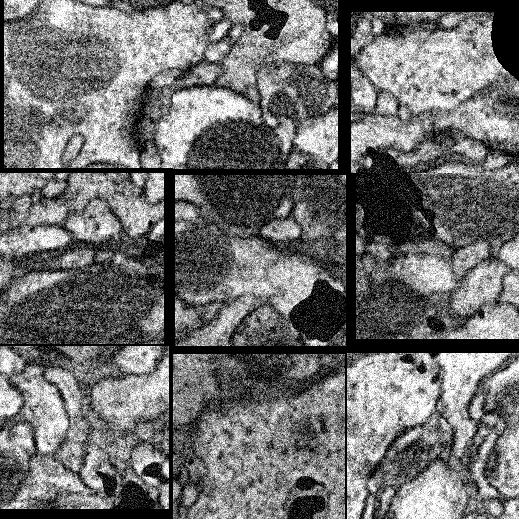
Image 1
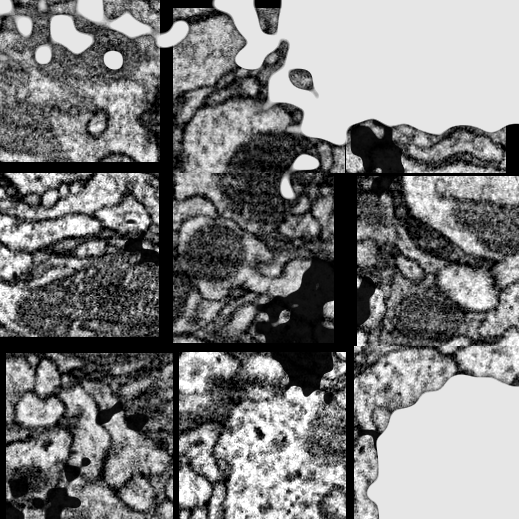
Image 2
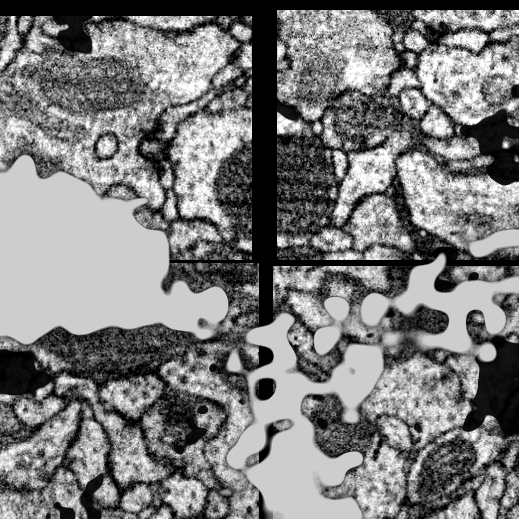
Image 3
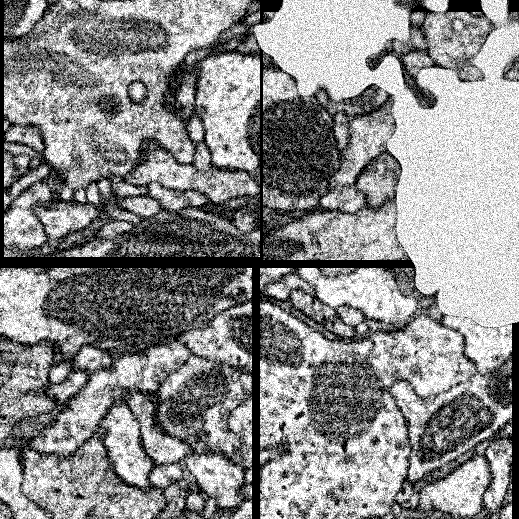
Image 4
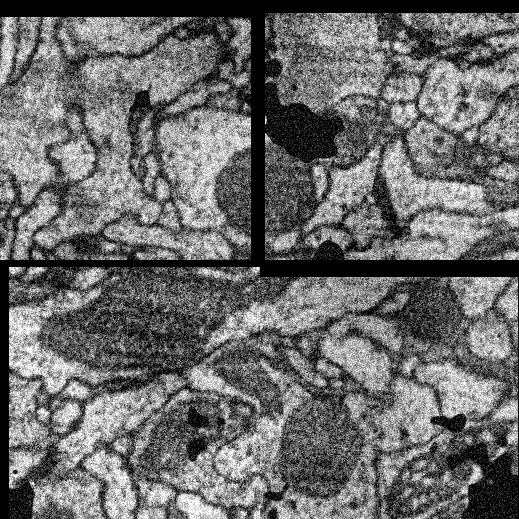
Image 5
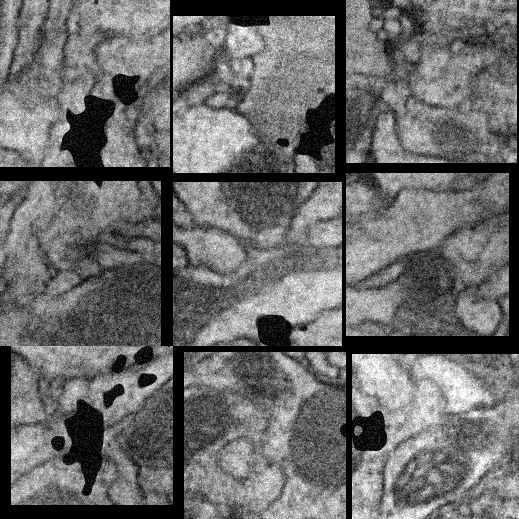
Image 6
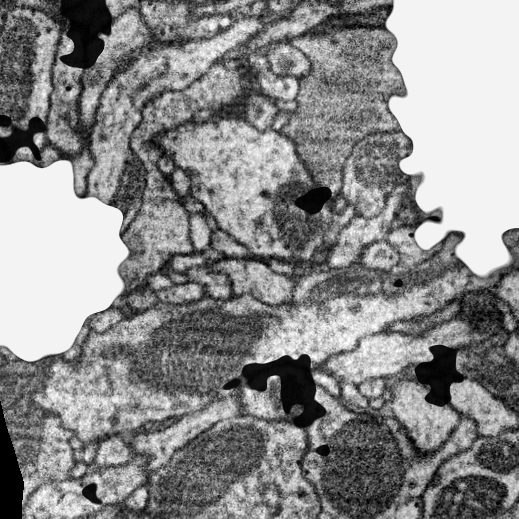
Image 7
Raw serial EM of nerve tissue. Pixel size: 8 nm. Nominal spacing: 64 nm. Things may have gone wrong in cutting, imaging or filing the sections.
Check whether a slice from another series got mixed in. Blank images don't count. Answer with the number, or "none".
none

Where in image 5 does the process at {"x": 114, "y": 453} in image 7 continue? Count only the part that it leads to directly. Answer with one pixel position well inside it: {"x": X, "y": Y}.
{"x": 62, "y": 420}

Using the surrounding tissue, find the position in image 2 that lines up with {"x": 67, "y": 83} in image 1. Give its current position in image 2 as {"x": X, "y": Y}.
{"x": 87, "y": 71}

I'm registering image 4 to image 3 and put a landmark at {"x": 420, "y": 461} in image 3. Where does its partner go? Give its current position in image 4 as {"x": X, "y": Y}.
{"x": 430, "y": 418}

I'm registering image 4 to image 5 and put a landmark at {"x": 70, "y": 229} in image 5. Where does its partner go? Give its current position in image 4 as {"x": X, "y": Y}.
{"x": 104, "y": 178}

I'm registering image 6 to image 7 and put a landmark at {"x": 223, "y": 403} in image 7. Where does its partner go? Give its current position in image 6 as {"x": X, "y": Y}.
{"x": 192, "y": 371}

